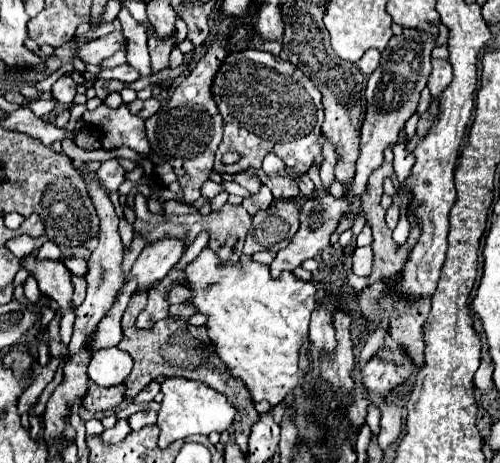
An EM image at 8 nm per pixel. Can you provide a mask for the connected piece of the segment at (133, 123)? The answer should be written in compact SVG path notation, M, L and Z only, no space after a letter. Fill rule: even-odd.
M101 104L93 112L85 112L83 118L87 120L87 124L101 130L105 150L113 146L127 146L141 156L149 156L151 148L145 134L145 122L129 114L129 108L125 104L121 104L117 110Z

